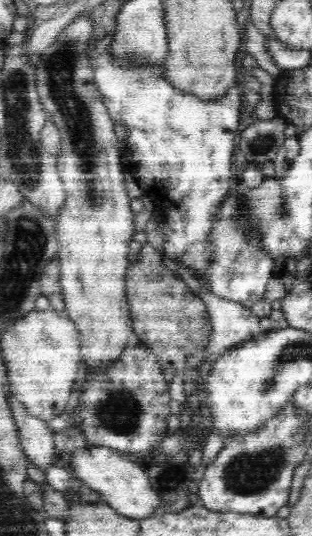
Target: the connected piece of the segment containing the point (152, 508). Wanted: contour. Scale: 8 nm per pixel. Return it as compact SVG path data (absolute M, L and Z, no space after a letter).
M100 446L75 449L70 462L76 480L86 483L92 491L96 491L106 504L114 508L120 515L134 519L148 518L158 515L162 500L158 491L154 490L142 461L130 457L126 452L120 453L115 448Z

